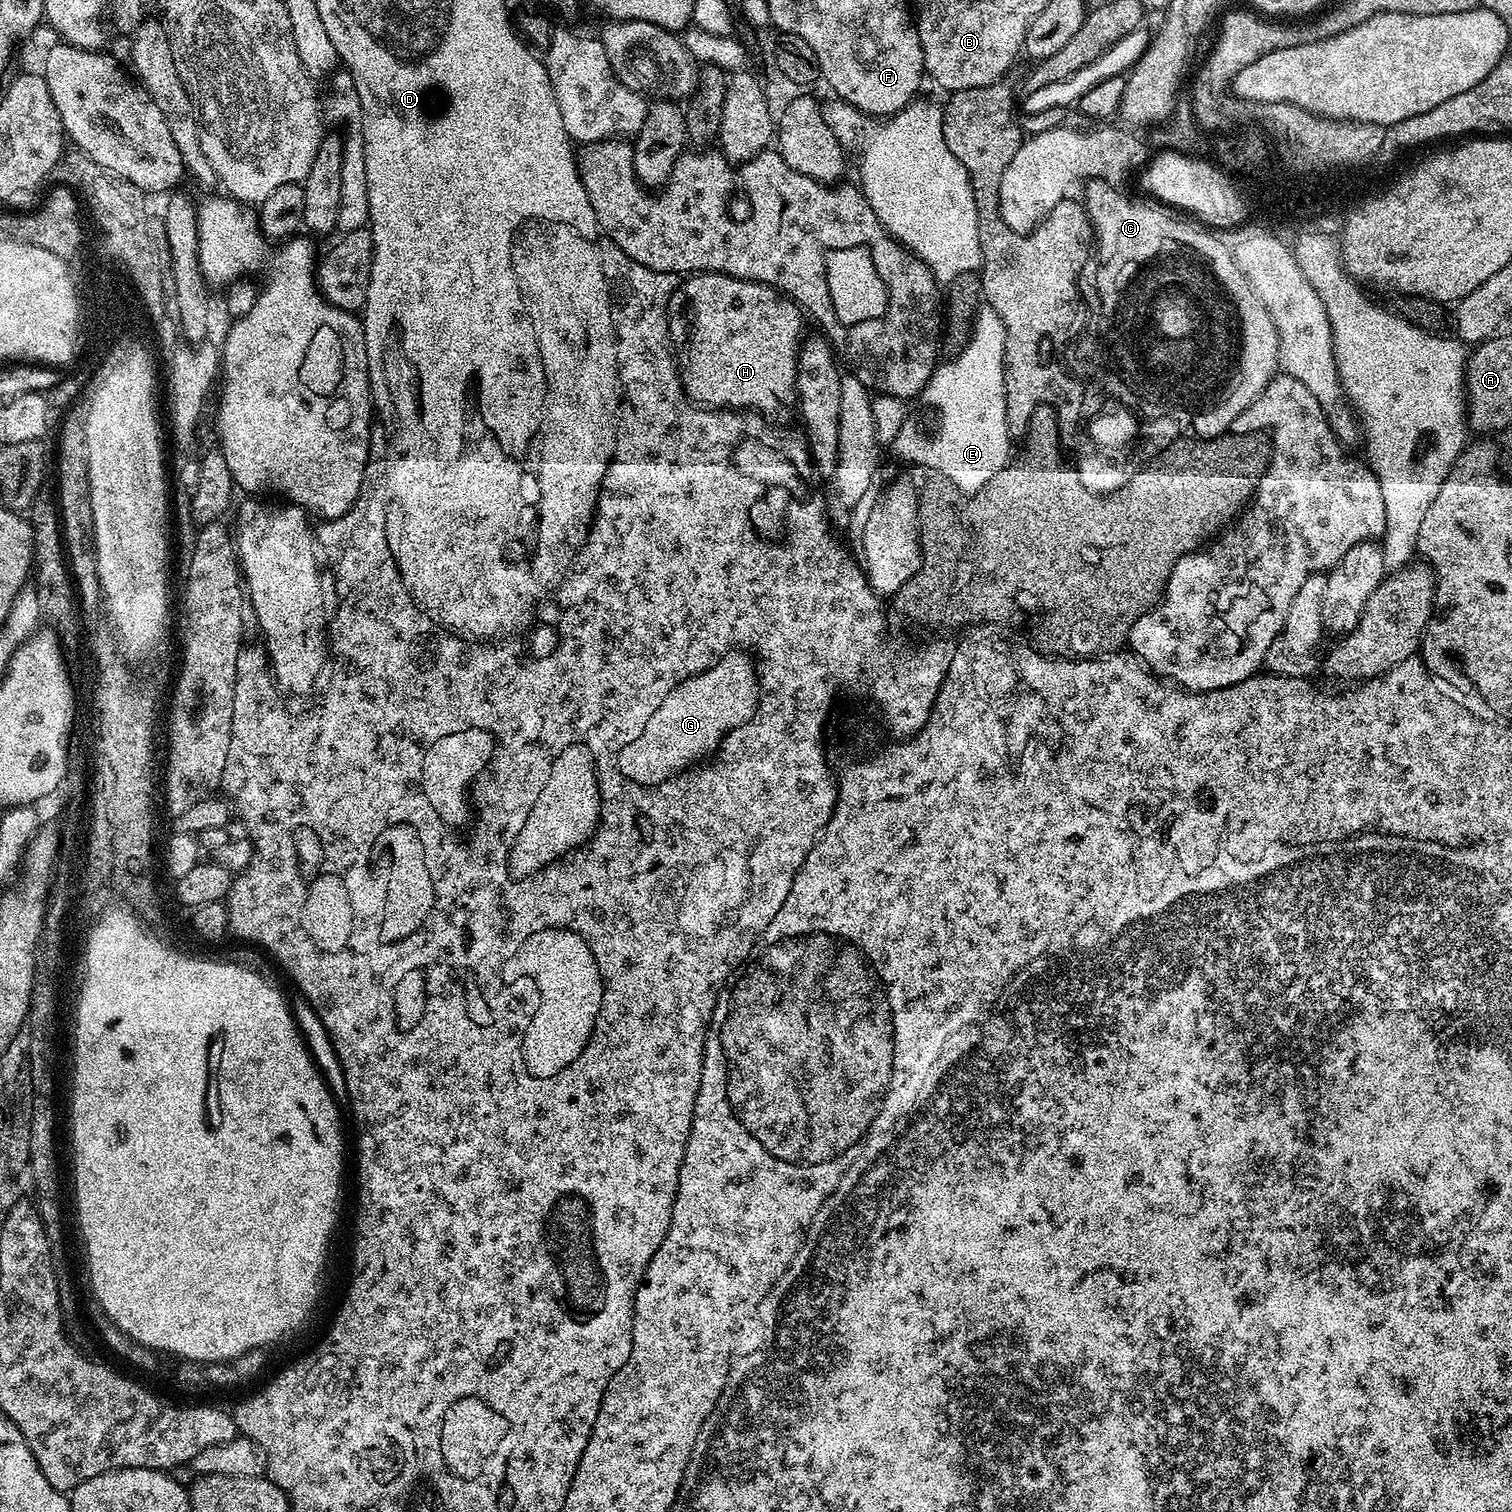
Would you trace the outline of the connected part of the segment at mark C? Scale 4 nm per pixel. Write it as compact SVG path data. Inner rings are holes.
M1092 178L1084 188L1082 204L1087 211L1088 219L1094 229L1095 239L1104 247L1104 260L1112 260L1112 264L1120 264L1120 256L1132 256L1139 261L1153 253L1160 245L1160 240L1176 236L1176 240L1184 240L1184 244L1196 244L1204 256L1212 256L1216 264L1216 272L1228 280L1228 284L1236 284L1236 256L1219 240L1213 229L1203 225L1199 220L1183 213L1178 208L1171 208L1161 200L1143 198L1135 200L1124 192L1119 192L1117 185L1111 180Z

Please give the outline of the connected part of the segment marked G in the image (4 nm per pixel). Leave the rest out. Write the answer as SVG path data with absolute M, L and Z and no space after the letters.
M730 650L713 668L691 676L666 694L662 706L650 714L646 730L642 730L634 742L622 746L616 755L620 773L632 783L645 786L672 779L680 764L688 764L692 756L700 756L704 748L712 748L712 740L716 740L728 724L744 720L744 716L752 712L752 700L756 700L752 668L748 668L748 660L744 660L744 650Z

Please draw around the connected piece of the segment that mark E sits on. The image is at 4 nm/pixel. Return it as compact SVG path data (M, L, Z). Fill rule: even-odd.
M989 311L987 315L988 352L960 352L956 360L937 363L924 387L922 400L936 411L936 433L927 436L912 422L905 422L894 441L894 449L902 459L925 464L932 474L949 480L965 494L982 490L998 470L1008 465L1008 451L1014 444L1013 437L1008 435L1004 393L1007 331L998 313Z

